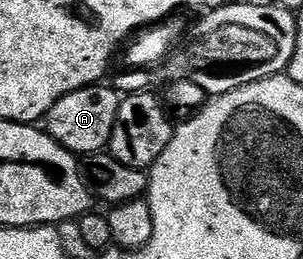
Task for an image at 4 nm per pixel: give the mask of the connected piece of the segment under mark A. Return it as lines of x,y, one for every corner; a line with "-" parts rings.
102,82
92,84
88,88
81,88
60,98
60,102
56,102
44,117
45,131
49,132
50,137
60,147
74,153
75,157
95,156
97,152
109,149
123,97
117,87
105,88
104,85

